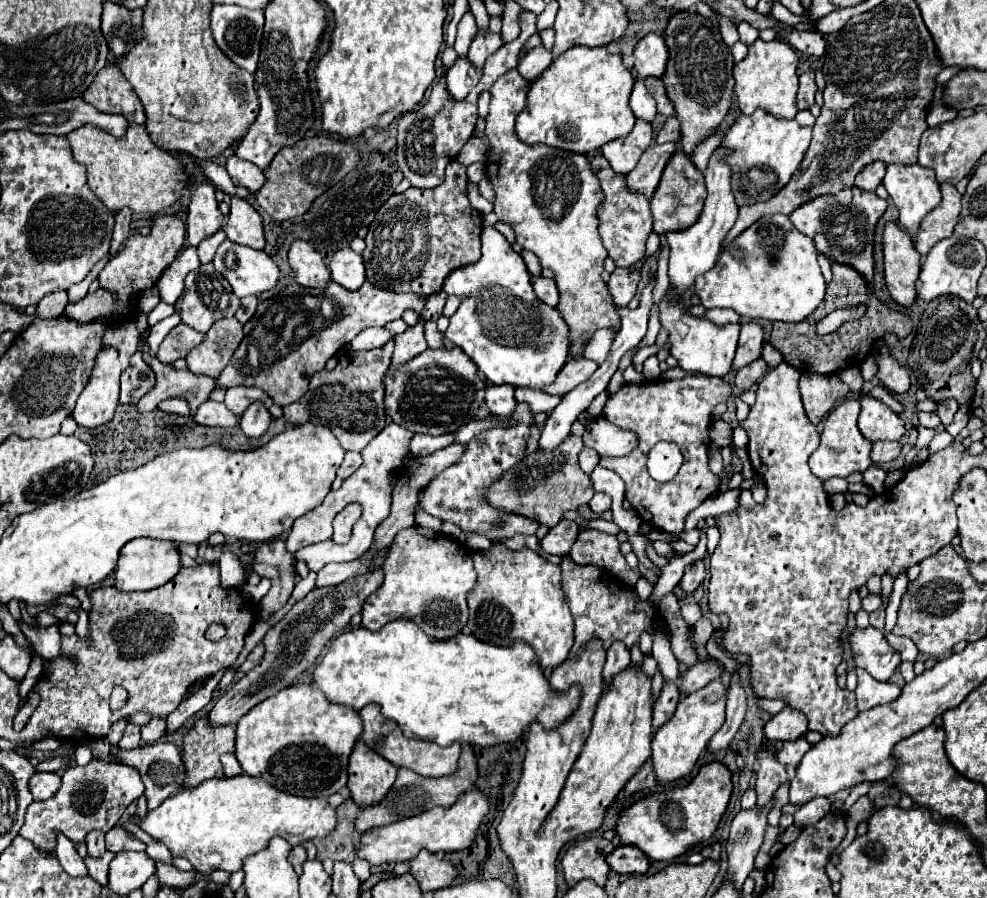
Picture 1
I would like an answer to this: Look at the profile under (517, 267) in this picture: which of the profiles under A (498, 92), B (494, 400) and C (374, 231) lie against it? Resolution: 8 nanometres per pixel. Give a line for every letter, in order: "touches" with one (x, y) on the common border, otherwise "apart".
A: touches (567, 329)
B: touches (499, 384)
C: touches (469, 264)

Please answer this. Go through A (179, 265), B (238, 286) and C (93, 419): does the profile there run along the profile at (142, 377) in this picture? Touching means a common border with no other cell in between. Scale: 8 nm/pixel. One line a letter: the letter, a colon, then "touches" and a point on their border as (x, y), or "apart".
A: apart
B: apart
C: touches (119, 386)

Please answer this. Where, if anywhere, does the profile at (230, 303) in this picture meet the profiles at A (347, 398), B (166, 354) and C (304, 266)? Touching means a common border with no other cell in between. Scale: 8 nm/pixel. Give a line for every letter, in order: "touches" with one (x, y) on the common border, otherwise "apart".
A: apart
B: touches (192, 328)
C: apart

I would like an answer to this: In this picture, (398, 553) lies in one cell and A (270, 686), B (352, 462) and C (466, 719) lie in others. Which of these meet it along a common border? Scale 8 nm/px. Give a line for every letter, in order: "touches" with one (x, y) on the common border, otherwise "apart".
A: touches (373, 590)
B: apart
C: touches (415, 623)

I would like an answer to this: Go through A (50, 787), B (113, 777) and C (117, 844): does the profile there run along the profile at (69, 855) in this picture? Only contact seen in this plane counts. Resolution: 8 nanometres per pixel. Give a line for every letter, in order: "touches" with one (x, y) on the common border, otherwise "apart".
A: apart
B: touches (64, 836)
C: apart

